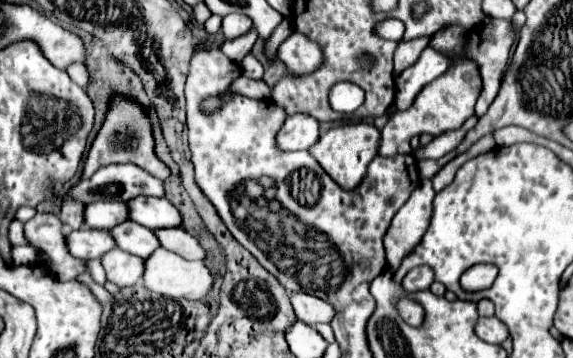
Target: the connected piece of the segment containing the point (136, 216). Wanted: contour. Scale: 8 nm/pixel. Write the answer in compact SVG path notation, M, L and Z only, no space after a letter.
M164 197L130 199L126 207L128 207L128 219L148 229L178 227L182 223L182 215L178 213L178 209Z

